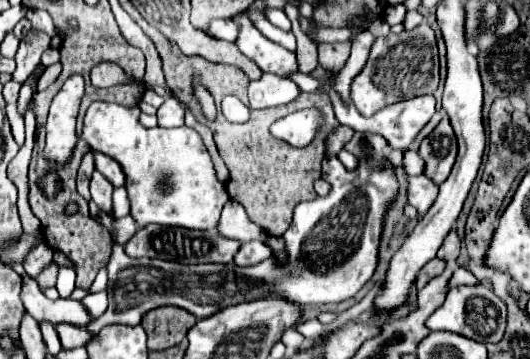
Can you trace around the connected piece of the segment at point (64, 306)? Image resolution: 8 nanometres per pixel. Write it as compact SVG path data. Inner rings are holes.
M23 279L21 299L23 299L27 313L39 323L49 321L53 325L71 323L71 325L85 327L91 321L87 309L79 301L71 301L71 299L49 301L33 279Z

